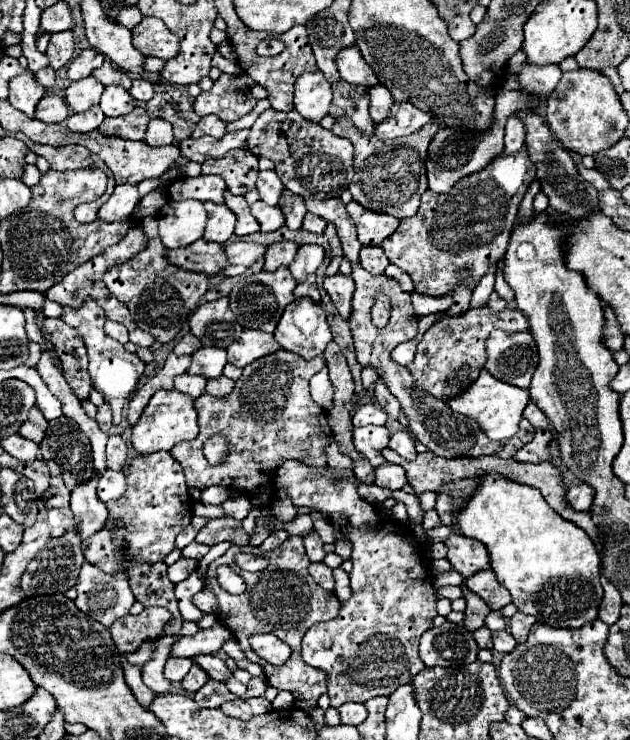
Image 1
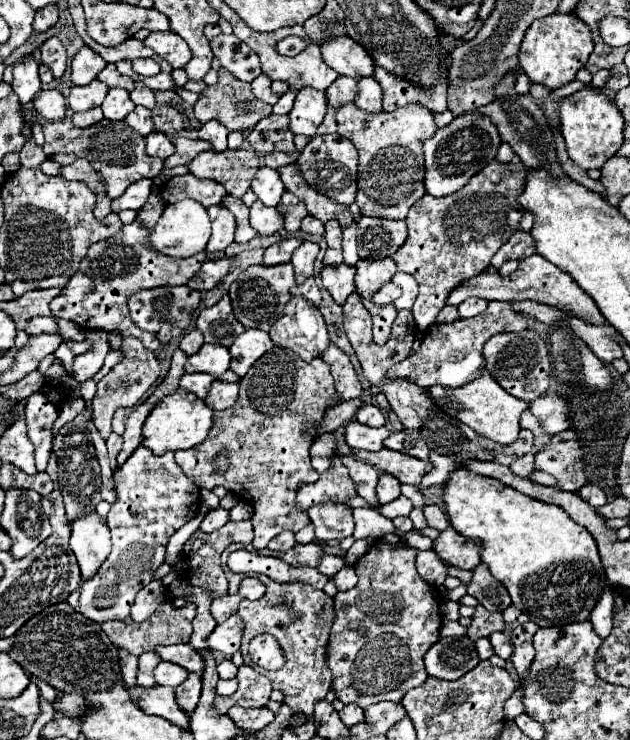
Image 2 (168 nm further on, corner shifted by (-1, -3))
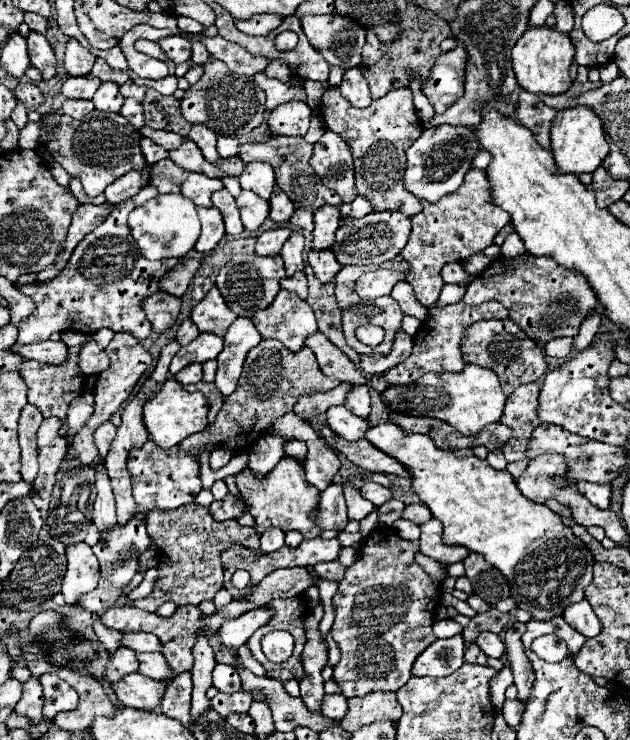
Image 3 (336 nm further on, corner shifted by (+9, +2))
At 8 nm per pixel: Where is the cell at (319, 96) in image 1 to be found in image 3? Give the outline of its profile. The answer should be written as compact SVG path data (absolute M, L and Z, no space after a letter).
M286 102L268 114L268 130L272 136L304 136L310 126L310 114L306 102Z

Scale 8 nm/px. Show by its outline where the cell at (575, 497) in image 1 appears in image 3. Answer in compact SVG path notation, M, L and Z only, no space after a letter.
M578 482L578 490L584 498L588 498L596 508L606 510L610 508L610 496L612 496L612 484L592 484L592 482Z

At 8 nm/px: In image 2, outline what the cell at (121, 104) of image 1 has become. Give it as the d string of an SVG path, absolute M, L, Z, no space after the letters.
M114 87L108 91L104 103L102 103L102 111L104 111L104 117L110 119L110 121L122 121L126 119L128 113L134 111L134 103L128 95L126 89L120 89L120 87Z

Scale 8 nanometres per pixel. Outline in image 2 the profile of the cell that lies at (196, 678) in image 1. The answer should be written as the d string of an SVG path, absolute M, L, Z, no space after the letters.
M190 673L188 679L174 689L176 701L180 707L184 707L186 713L192 713L192 709L196 707L198 699L200 699L200 689L202 689L202 679L196 673Z

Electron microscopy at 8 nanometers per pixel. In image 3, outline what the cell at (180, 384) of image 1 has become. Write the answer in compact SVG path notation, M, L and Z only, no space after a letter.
M190 364L186 368L182 368L176 376L174 376L180 384L194 384L194 382L200 382L202 380L202 364Z

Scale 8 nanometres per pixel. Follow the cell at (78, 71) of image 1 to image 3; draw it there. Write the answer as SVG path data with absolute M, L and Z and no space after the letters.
M72 38L72 40L66 44L64 66L66 66L68 76L86 76L86 74L92 70L94 60L96 60L96 58L94 58L86 48L82 48L82 46L78 44L78 40Z

